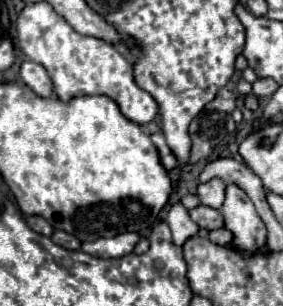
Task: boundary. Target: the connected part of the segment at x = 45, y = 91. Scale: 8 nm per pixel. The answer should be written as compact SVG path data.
M24 61L20 67L20 77L38 97L52 97L52 81L48 77L48 71L40 63Z

